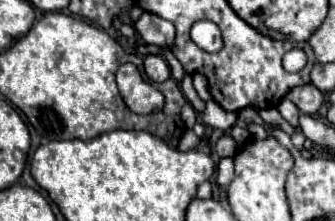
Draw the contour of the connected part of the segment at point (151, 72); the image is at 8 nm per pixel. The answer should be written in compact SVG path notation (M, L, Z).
M148 55L144 59L144 71L152 81L166 81L170 77L168 63L158 55Z

